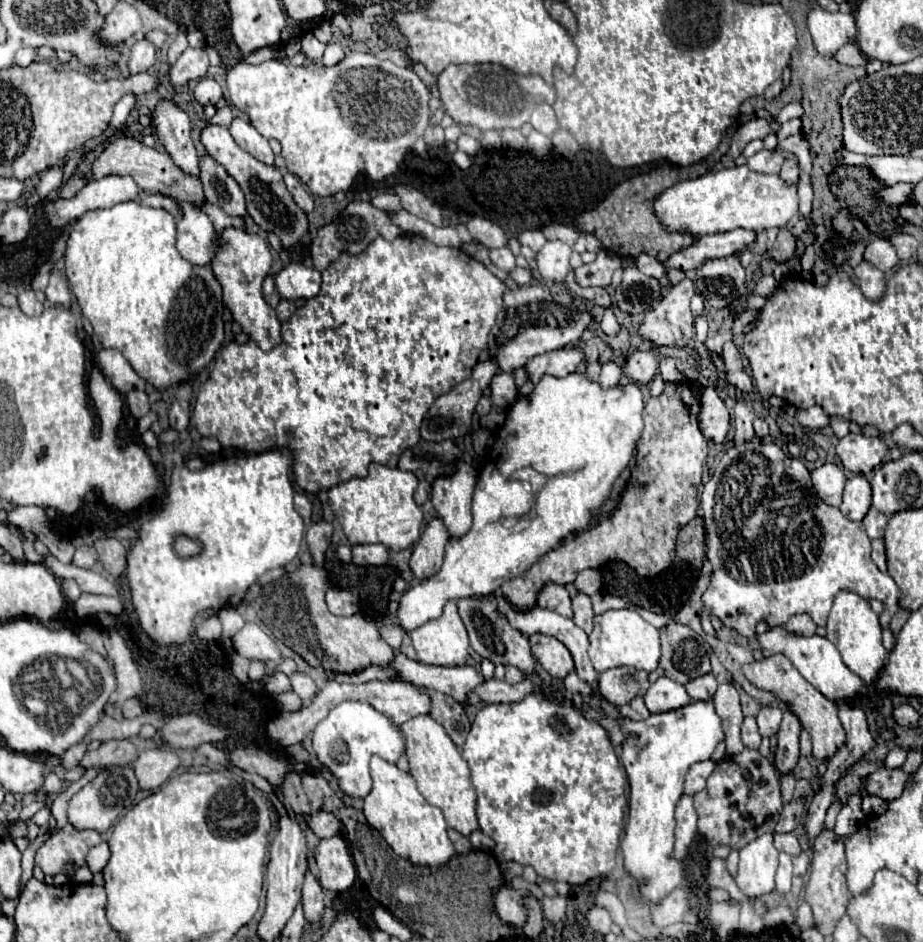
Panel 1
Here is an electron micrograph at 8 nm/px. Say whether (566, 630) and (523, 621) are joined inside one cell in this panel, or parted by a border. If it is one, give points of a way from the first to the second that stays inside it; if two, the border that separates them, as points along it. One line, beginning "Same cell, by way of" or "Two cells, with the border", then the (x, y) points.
Same cell, by way of (545, 622)

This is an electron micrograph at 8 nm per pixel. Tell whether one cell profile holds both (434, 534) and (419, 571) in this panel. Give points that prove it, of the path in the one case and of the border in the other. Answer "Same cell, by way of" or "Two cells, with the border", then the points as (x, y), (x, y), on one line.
Same cell, by way of (426, 564)

